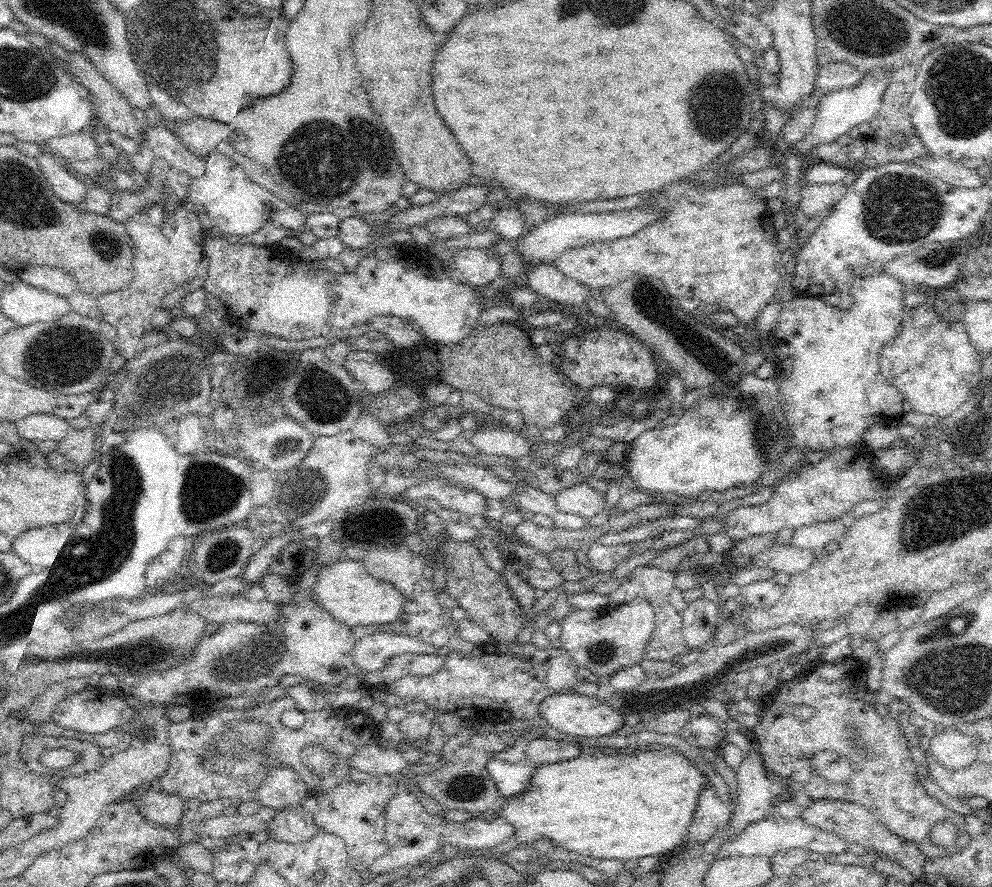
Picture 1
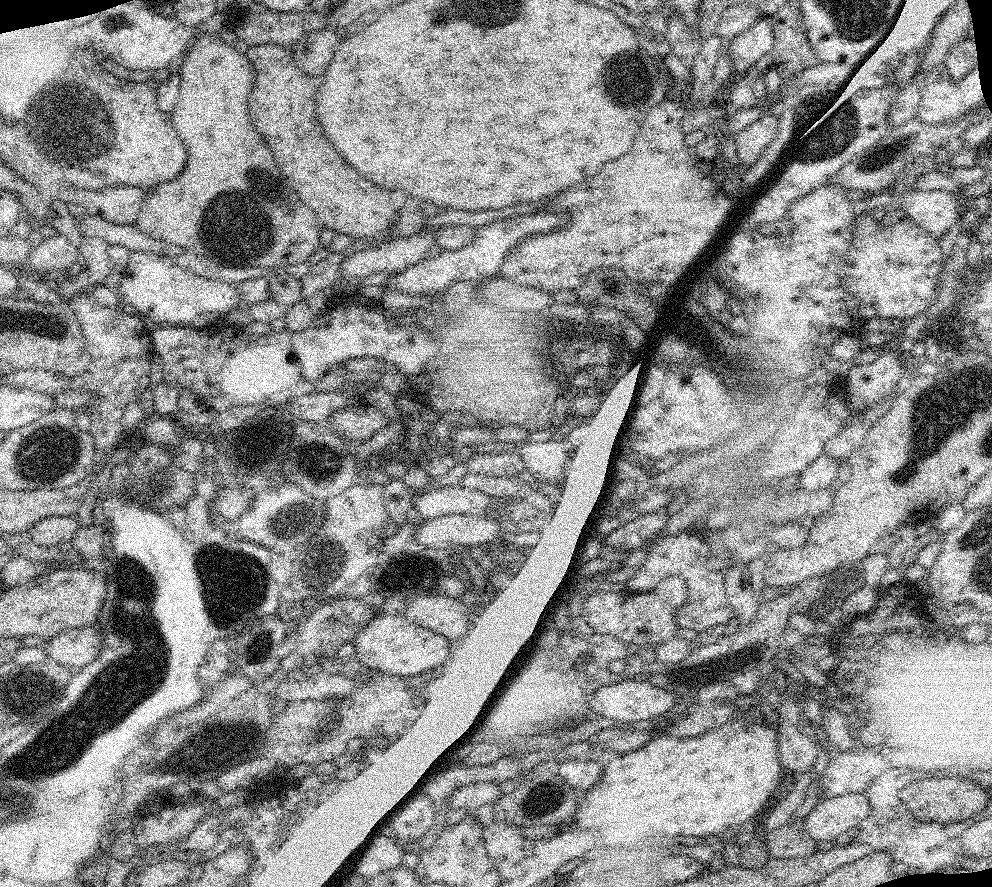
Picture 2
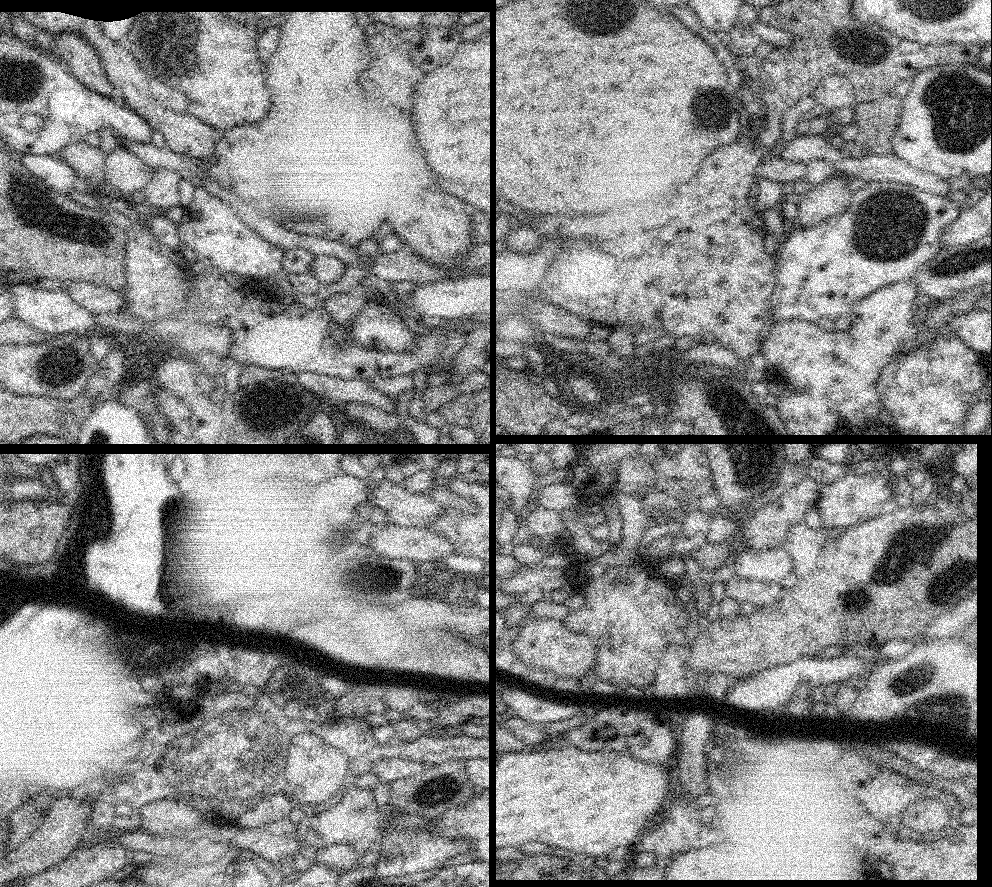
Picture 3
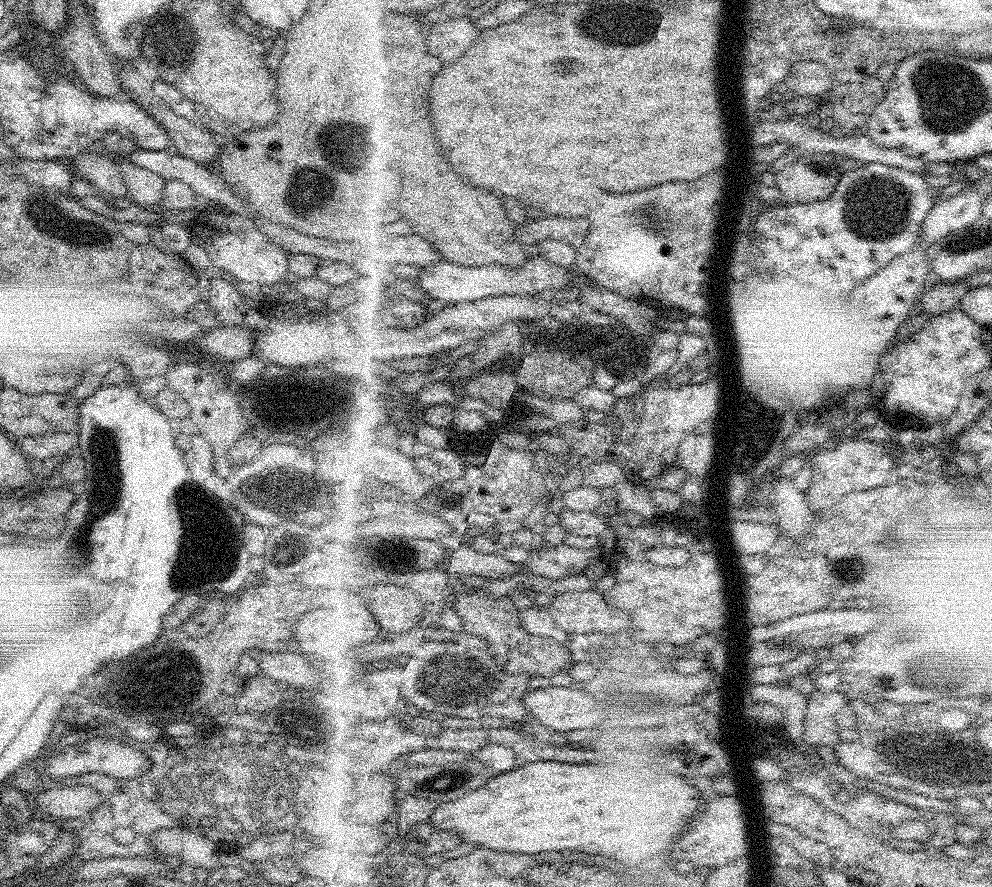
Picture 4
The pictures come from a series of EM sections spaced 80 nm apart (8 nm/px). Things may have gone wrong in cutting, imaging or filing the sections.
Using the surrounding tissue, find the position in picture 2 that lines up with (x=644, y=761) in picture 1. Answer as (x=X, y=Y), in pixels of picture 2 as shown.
(x=720, y=726)

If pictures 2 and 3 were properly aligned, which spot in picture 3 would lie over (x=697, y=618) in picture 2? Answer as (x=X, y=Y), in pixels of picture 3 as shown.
(x=625, y=675)

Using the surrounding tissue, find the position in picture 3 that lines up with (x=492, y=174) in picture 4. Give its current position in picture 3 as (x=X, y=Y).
(x=469, y=189)

